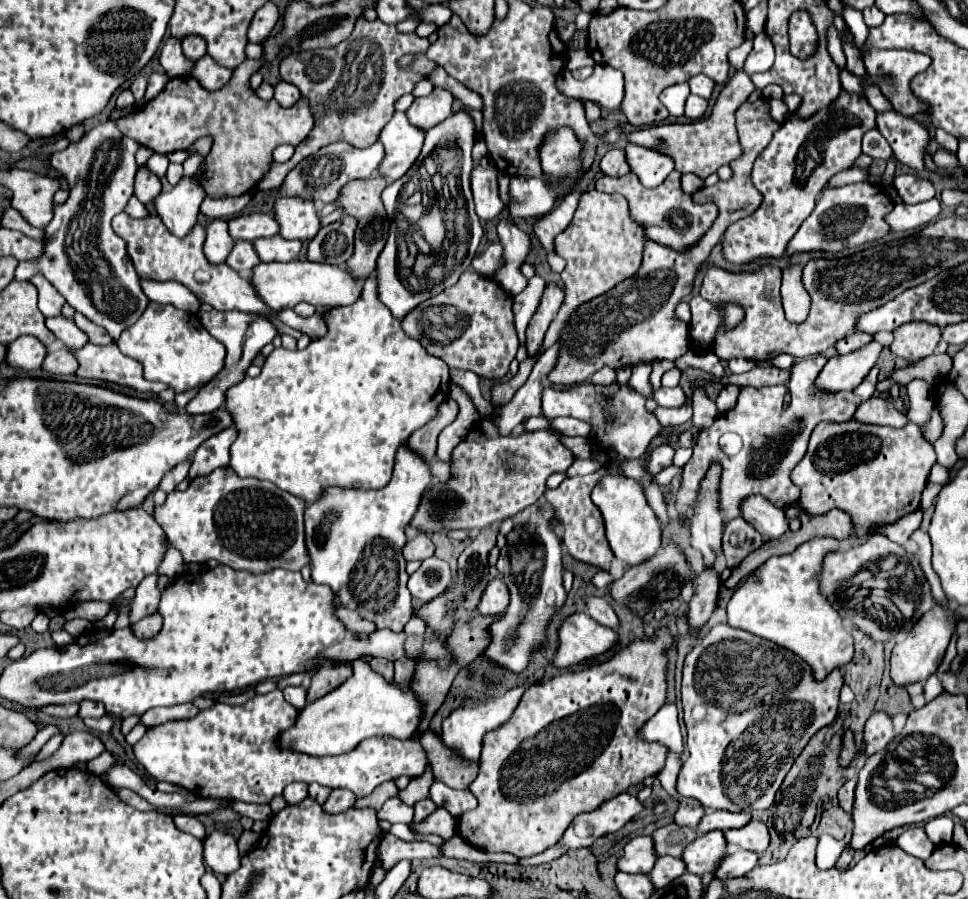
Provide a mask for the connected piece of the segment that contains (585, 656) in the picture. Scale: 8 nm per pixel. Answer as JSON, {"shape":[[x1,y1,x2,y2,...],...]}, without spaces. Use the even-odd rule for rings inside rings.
{"shape":[[587,614,569,616,559,630,559,652,553,658,553,666,569,668,583,664,595,656,609,652,617,644,617,632,597,624]]}

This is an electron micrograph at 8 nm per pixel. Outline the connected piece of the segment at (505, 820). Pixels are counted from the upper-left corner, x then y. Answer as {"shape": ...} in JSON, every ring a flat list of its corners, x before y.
{"shape":[[659,630,655,638,633,640,603,664,577,672,565,670,561,676,529,686,509,724,485,734,479,772,469,784,479,804,457,818,457,834,485,852,511,852,517,858,535,856,557,844,577,814,589,812,615,794,627,792,629,786,641,786,645,778,657,776,665,766,667,748,643,742,635,732,665,702,665,648,671,640,667,630]]}

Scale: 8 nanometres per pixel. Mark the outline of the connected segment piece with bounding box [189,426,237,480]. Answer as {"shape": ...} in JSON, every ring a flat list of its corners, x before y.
{"shape":[[229,426,221,430,217,436,211,436,209,440,205,440,205,444,201,444,201,448,197,448,197,452,193,454,189,478,193,480,197,476,205,476,213,472,215,468,229,466,229,446,233,444,235,436,237,436,237,430]]}

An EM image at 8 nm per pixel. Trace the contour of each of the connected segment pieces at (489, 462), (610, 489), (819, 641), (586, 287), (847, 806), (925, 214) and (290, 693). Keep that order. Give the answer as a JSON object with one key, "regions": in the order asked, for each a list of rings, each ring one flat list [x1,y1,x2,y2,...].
{"regions":[[[483,418,469,430,465,440,461,440,455,450,453,450,453,464,451,464,451,478,449,482,435,482,431,484,423,498,421,504,411,520,411,526,417,528,419,532,431,536,431,534,449,534,451,530,467,528,471,532,479,532,485,524,495,524,505,518,515,516,519,510,535,504,543,492,545,492,545,482,553,472,565,472,571,462,575,460,571,450,565,448,557,436,553,436,547,430,537,430,537,432,523,432,521,436,499,436,497,428,489,418]],[[605,476,591,494,591,500,603,514,607,540,613,554,623,560,627,566,643,564,645,560,653,558,661,548,661,526,653,510,647,506,641,486,633,478,627,476]],[[831,538,809,540,791,554,769,558,733,590,727,606,729,626,749,630,801,656,811,666,815,680,823,680,829,672,849,664,853,660,853,638,843,628,837,610,821,596,815,580,823,554,841,548,842,543]],[[587,190,581,194,573,220,555,238,555,252,567,262,565,270,561,272,561,280,565,284,565,302,545,334,541,352,559,338,561,328,565,328,577,306,609,292,613,286,637,272,641,264,643,242,643,228,629,218,627,200,621,194,601,194,597,190]],[[847,780,841,790,839,790,839,806,845,812,851,812,853,808,853,798,855,798,855,780]],[[931,198,927,202,921,204,897,204,893,208,893,212,889,212,889,216,885,216,887,224,891,226,891,230,901,232,901,230,915,230,915,228,923,228,929,222,937,220,941,214,941,200]],[[289,686,289,688,283,690,283,694,285,694,285,700,289,704,293,704,297,710,301,710,305,706,305,688,301,688,301,686]]]}

